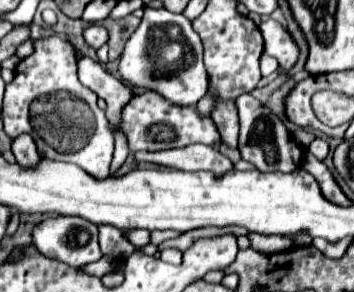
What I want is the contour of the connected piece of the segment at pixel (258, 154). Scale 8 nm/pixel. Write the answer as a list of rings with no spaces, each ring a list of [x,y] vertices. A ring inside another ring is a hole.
[[[241,94],[239,100],[235,100],[235,104],[239,110],[239,120],[241,120],[239,152],[241,152],[243,160],[253,162],[261,172],[291,172],[301,166],[303,150],[295,144],[283,118],[273,114],[267,106],[263,106],[251,94]]]

